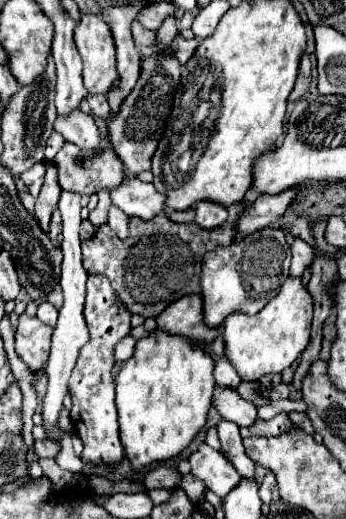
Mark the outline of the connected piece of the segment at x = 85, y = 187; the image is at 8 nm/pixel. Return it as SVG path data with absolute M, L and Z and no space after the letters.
M65 143L53 161L57 167L59 187L81 195L93 195L101 189L115 189L125 177L123 163L109 147L105 147L101 155L91 159L87 165L81 165L81 149Z

